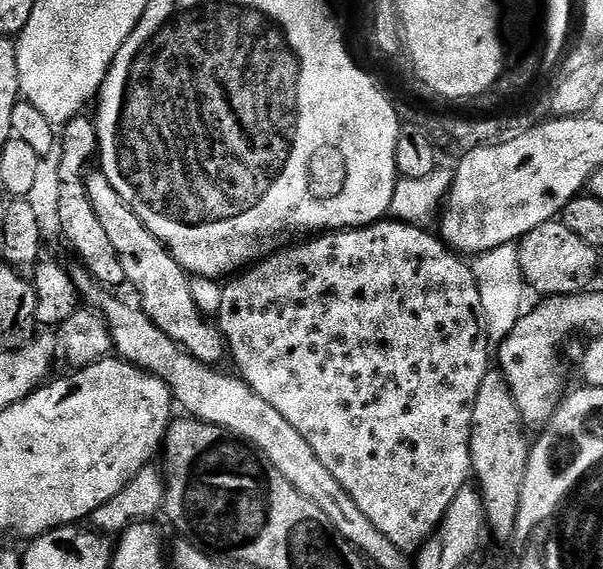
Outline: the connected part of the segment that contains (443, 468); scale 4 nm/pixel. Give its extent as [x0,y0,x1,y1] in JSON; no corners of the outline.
[215,218,491,550]

